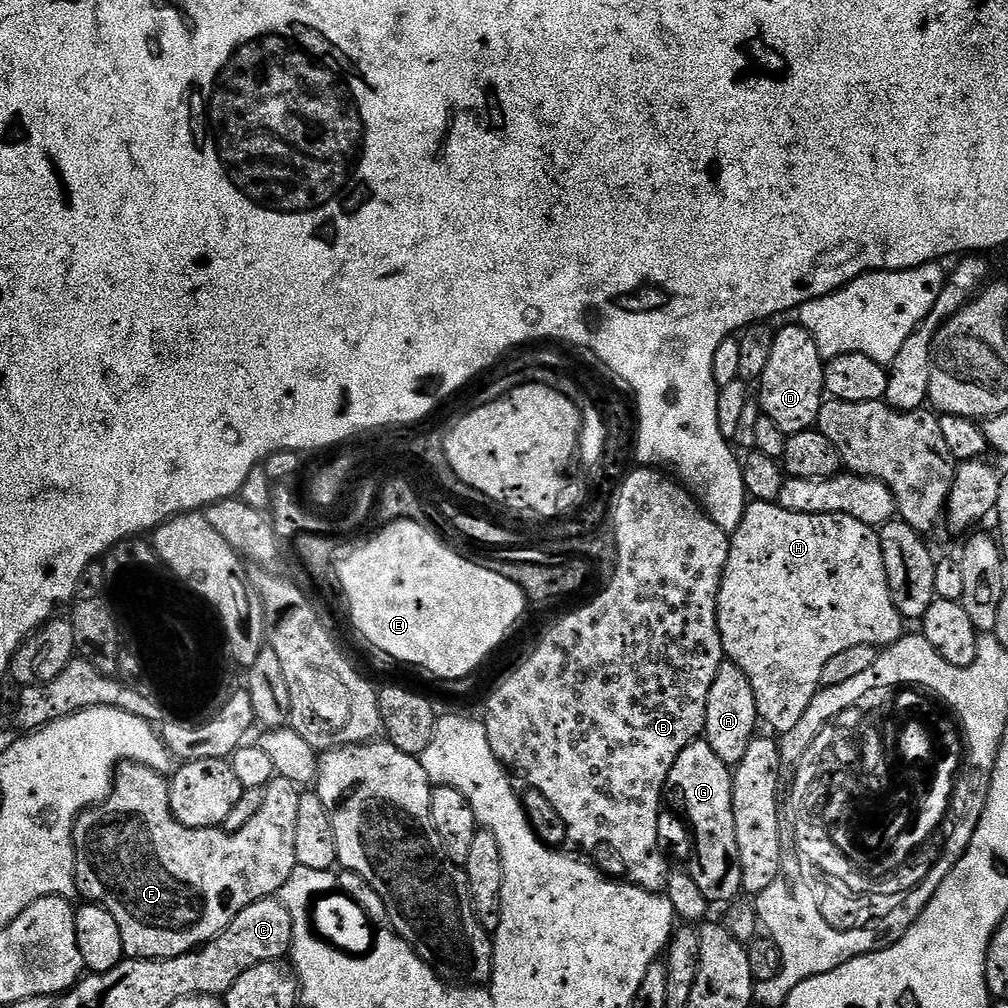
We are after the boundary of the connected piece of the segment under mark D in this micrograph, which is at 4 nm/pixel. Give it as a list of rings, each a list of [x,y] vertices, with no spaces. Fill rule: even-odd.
[[[792,322],[776,332],[774,346],[770,349],[770,363],[766,365],[766,370],[758,382],[758,403],[761,413],[768,416],[770,422],[777,424],[778,430],[782,430],[785,436],[807,432],[815,425],[826,399],[825,363],[814,338],[805,328],[801,328],[799,323]]]

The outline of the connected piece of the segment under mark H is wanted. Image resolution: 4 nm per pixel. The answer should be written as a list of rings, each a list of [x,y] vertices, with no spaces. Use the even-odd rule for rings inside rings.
[[[761,500],[749,503],[744,510],[744,517],[738,530],[731,533],[726,558],[726,570],[722,574],[720,593],[718,594],[718,630],[722,638],[724,655],[746,678],[750,678],[750,690],[754,690],[756,714],[761,721],[764,720],[776,731],[782,734],[790,730],[806,714],[810,702],[820,691],[822,670],[826,670],[826,662],[830,658],[842,654],[842,650],[850,650],[853,646],[870,646],[883,650],[888,645],[898,642],[906,632],[906,621],[894,606],[890,598],[890,586],[886,578],[886,566],[882,562],[882,546],[880,534],[869,524],[858,522],[858,518],[850,518],[846,514],[794,514],[790,510],[781,508],[779,503],[767,504]]]

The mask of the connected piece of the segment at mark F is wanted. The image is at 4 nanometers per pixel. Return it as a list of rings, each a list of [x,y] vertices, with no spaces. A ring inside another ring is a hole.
[[[131,762],[121,763],[114,773],[112,782],[112,792],[100,804],[89,807],[76,820],[76,829],[72,837],[76,843],[76,891],[87,903],[97,904],[110,914],[114,914],[114,922],[122,930],[122,946],[124,947],[125,957],[129,960],[169,960],[178,958],[187,952],[194,952],[209,944],[215,936],[222,934],[246,906],[250,906],[259,900],[266,900],[275,897],[282,886],[294,874],[298,867],[296,855],[294,854],[294,834],[298,831],[298,802],[302,795],[301,789],[289,780],[273,778],[268,783],[267,788],[263,789],[264,805],[254,818],[242,830],[237,832],[226,832],[223,827],[219,828],[187,828],[178,823],[174,814],[170,810],[170,790],[169,781],[161,773],[155,772],[152,768],[147,768],[145,764],[134,764]]]

